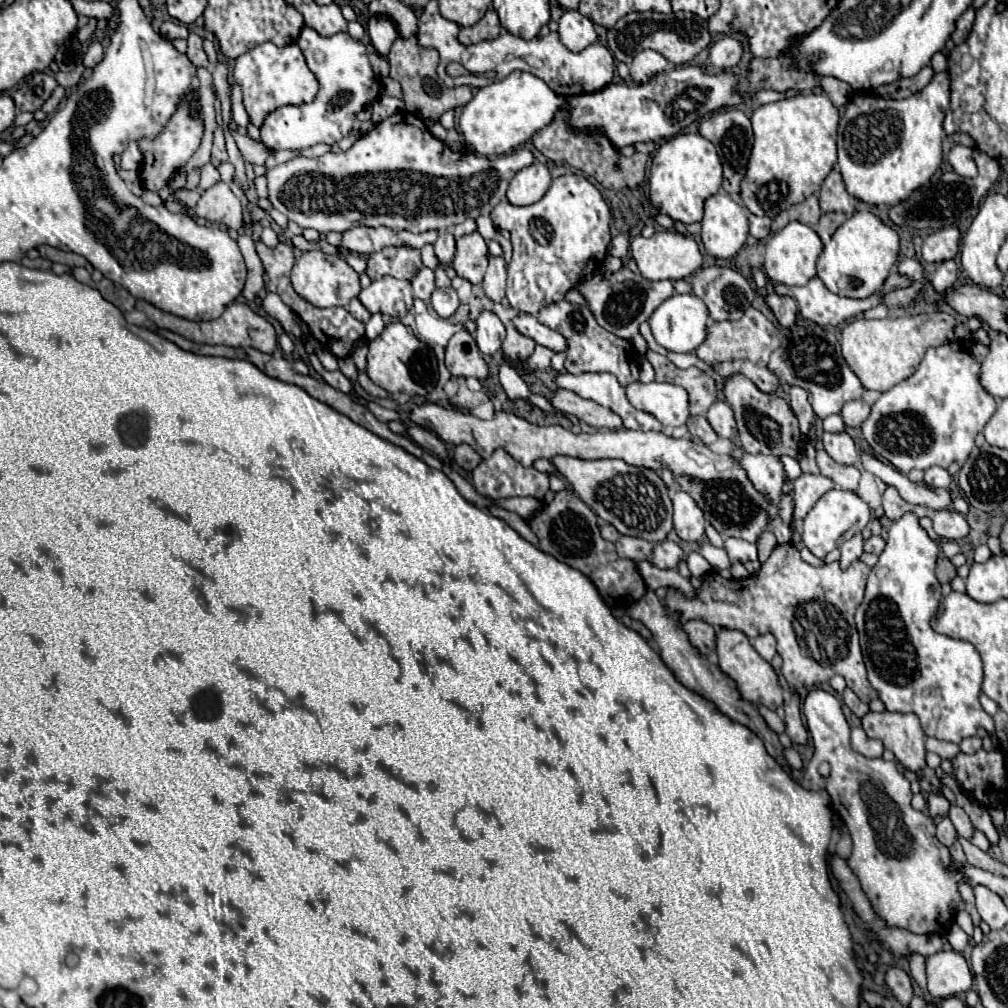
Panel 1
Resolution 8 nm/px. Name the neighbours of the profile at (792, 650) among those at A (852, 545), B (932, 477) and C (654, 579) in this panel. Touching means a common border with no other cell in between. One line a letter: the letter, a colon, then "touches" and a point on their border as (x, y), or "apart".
A: touches (848, 565)
B: apart
C: touches (683, 592)

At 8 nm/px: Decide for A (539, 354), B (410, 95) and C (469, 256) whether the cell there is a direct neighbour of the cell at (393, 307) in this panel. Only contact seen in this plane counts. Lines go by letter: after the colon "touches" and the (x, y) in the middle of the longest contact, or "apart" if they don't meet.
A: apart
B: apart
C: apart

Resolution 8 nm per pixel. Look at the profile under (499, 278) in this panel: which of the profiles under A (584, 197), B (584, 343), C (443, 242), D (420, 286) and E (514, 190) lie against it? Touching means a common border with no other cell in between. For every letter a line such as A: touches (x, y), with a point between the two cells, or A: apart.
A: touches (506, 279)
B: apart
C: apart
D: apart
E: apart

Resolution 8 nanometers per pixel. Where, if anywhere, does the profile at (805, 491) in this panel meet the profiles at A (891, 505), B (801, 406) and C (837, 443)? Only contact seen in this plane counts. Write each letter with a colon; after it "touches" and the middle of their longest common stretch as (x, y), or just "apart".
A: apart
B: apart
C: apart

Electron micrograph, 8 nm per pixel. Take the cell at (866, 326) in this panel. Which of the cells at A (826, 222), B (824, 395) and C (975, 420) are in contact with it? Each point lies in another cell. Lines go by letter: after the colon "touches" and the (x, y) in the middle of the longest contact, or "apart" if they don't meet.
A: apart
B: touches (847, 364)
C: touches (916, 367)

